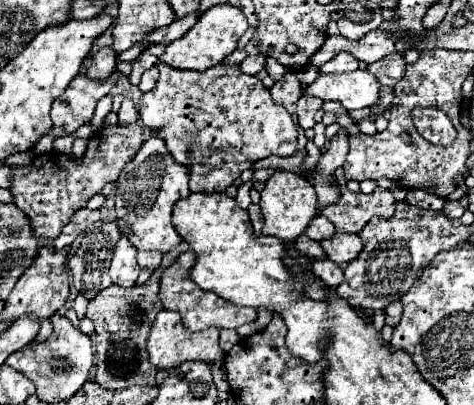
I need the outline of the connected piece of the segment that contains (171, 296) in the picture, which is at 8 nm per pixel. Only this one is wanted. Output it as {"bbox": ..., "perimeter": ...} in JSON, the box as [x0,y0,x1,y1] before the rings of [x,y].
{"bbox":[160,250,256,332],"perimeter":[[[188,250],[184,254],[180,254],[178,260],[174,260],[164,272],[162,272],[162,280],[160,280],[160,302],[166,310],[174,310],[174,312],[180,312],[182,314],[182,324],[184,328],[188,328],[190,332],[200,332],[200,330],[206,330],[210,326],[216,326],[216,328],[238,328],[246,322],[254,322],[256,320],[256,310],[254,308],[240,308],[216,294],[210,294],[210,292],[204,292],[200,290],[194,282],[188,280],[188,266],[194,264],[194,252]]]}

